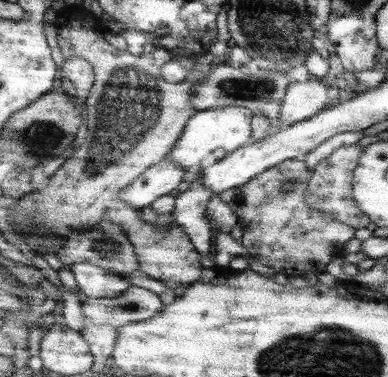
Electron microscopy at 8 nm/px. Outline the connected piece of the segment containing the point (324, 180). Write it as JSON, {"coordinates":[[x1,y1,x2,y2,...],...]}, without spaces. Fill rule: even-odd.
{"coordinates":[[355,143,353,145,339,147,335,151,332,151,325,159,321,159,315,165,315,168,313,168,311,175,307,179,306,189,304,191,305,203,308,204,310,209,323,212,331,220,337,220,337,222,348,225,354,230,363,229,369,222,367,215,361,212,355,206,353,199,351,199,351,171,353,171,355,164,357,164,361,150,363,148]]}

